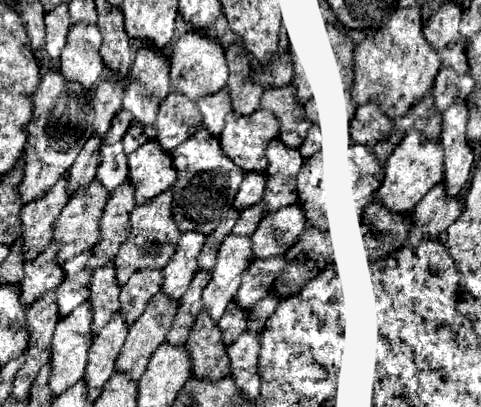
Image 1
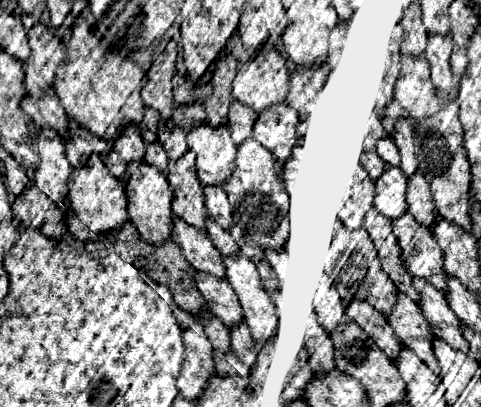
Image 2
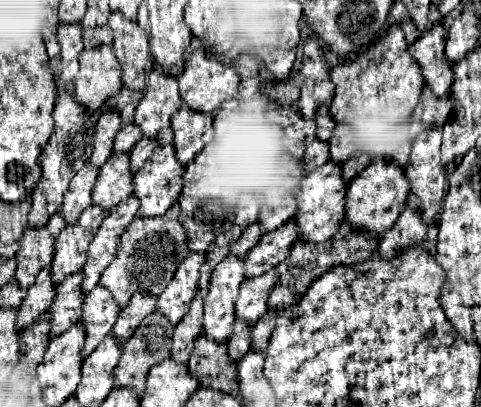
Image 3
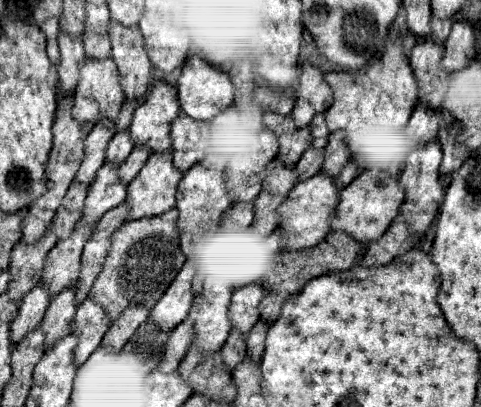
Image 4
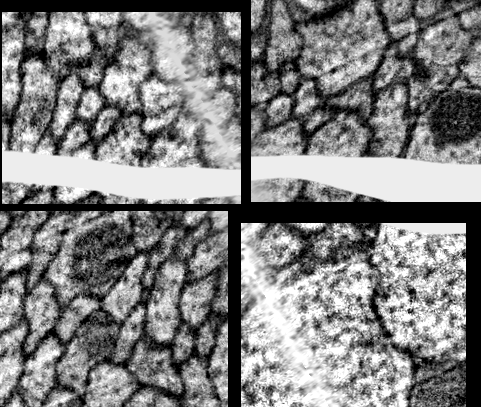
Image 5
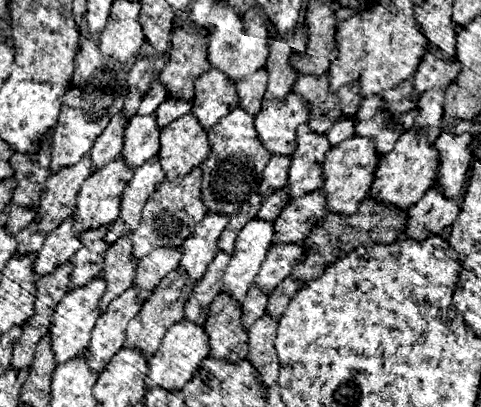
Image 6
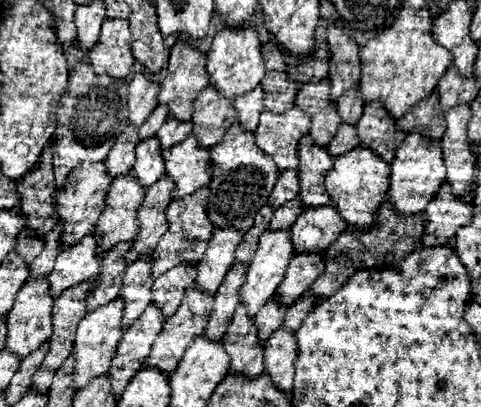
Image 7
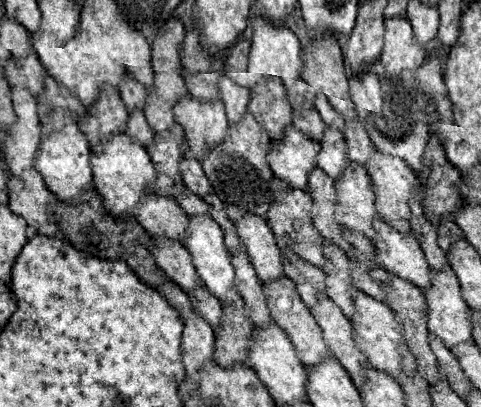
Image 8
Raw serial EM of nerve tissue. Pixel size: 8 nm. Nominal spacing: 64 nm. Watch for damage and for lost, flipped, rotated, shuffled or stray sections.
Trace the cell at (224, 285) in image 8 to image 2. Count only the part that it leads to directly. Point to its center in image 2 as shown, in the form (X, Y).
(258, 312)

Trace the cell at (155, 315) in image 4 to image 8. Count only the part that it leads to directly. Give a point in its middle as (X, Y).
(257, 240)

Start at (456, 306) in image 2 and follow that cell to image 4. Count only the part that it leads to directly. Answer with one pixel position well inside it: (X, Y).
(32, 310)

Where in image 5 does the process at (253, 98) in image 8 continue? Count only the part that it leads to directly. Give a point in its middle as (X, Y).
(162, 104)

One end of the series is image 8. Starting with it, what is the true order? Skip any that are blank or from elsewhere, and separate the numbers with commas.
8, 7, 1, 6, 2, 3, 5, 4

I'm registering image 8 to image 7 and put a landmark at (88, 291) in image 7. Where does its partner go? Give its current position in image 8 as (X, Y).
(393, 288)

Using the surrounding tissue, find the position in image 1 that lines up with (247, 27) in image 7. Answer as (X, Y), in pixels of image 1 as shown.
(212, 25)

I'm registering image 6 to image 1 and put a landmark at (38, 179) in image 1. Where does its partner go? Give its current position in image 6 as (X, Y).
(68, 142)

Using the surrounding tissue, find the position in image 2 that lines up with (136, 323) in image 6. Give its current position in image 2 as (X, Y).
(389, 374)

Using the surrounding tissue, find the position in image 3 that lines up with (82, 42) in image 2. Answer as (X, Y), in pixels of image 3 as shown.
(394, 36)

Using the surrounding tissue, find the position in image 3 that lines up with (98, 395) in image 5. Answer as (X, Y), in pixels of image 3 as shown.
(154, 400)

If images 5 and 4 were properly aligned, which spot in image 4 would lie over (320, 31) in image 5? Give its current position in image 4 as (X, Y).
(351, 80)

